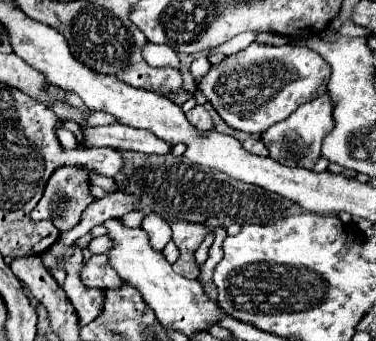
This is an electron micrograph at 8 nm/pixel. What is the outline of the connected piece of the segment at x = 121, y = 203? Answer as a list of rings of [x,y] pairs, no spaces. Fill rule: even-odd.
[[[109,193],[103,199],[95,199],[87,209],[85,215],[81,215],[81,223],[77,223],[77,227],[73,227],[67,233],[61,233],[57,243],[59,245],[73,245],[79,237],[83,237],[85,233],[89,233],[95,225],[101,225],[109,219],[121,219],[125,213],[135,209],[137,199],[129,193]]]

